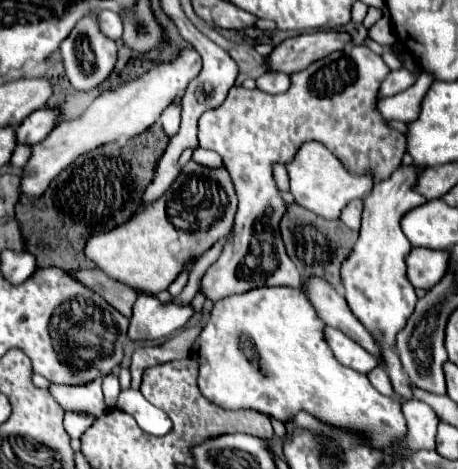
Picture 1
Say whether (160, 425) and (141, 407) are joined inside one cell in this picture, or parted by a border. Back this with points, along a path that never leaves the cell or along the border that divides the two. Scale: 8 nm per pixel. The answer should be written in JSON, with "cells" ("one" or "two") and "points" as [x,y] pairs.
{"cells":"one","points":[[148,420]]}

